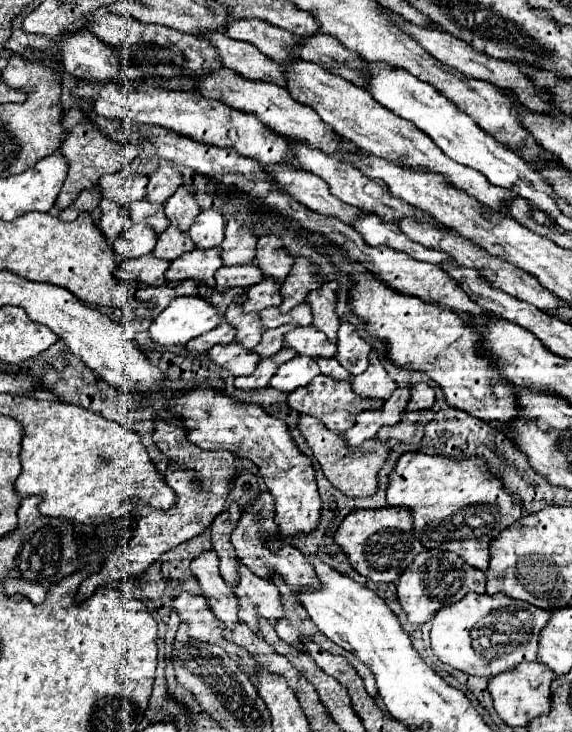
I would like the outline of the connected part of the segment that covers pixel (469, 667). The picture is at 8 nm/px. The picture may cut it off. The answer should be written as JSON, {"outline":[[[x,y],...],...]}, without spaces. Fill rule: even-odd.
{"outline":[[[470,593],[470,595],[466,595],[466,599],[460,599],[458,603],[450,605],[450,607],[442,607],[442,611],[438,611],[438,615],[434,615],[432,633],[430,633],[432,651],[436,653],[436,657],[442,663],[446,663],[462,673],[478,675],[478,677],[494,677],[498,673],[514,669],[520,661],[536,661],[540,631],[550,621],[550,615],[552,615],[550,611],[542,611],[530,603],[514,601],[508,597],[500,599],[500,597]]]}

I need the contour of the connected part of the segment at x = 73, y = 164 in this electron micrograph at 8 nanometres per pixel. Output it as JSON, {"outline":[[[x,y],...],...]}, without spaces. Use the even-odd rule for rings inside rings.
{"outline":[[[68,109],[64,113],[64,121],[62,121],[64,129],[68,131],[68,137],[66,141],[62,143],[60,151],[62,155],[68,159],[68,165],[70,165],[70,171],[68,171],[68,177],[64,181],[64,187],[56,199],[56,205],[54,205],[54,211],[62,211],[64,207],[70,207],[74,203],[74,199],[80,195],[80,191],[84,189],[90,189],[94,185],[98,185],[98,179],[106,173],[116,173],[120,169],[124,169],[128,163],[132,163],[140,149],[138,147],[132,147],[132,145],[124,145],[120,141],[112,141],[108,139],[98,127],[96,123],[92,123],[84,113],[82,109]]]}

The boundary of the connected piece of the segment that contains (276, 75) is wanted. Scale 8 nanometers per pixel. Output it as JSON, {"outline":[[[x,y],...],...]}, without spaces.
{"outline":[[[210,35],[212,45],[222,55],[222,65],[250,81],[268,81],[286,87],[286,75],[278,63],[266,59],[252,43],[240,43],[226,35]]]}

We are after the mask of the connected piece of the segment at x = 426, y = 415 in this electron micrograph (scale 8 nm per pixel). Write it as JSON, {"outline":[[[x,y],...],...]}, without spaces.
{"outline":[[[414,411],[414,413],[404,413],[400,423],[394,427],[384,427],[378,435],[384,441],[400,441],[400,443],[414,443],[418,445],[424,437],[424,425],[432,419],[430,411]]]}

